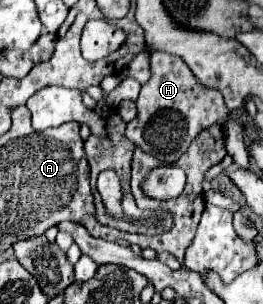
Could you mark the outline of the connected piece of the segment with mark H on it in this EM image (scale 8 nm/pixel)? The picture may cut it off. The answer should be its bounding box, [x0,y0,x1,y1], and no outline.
[126,53,226,161]

